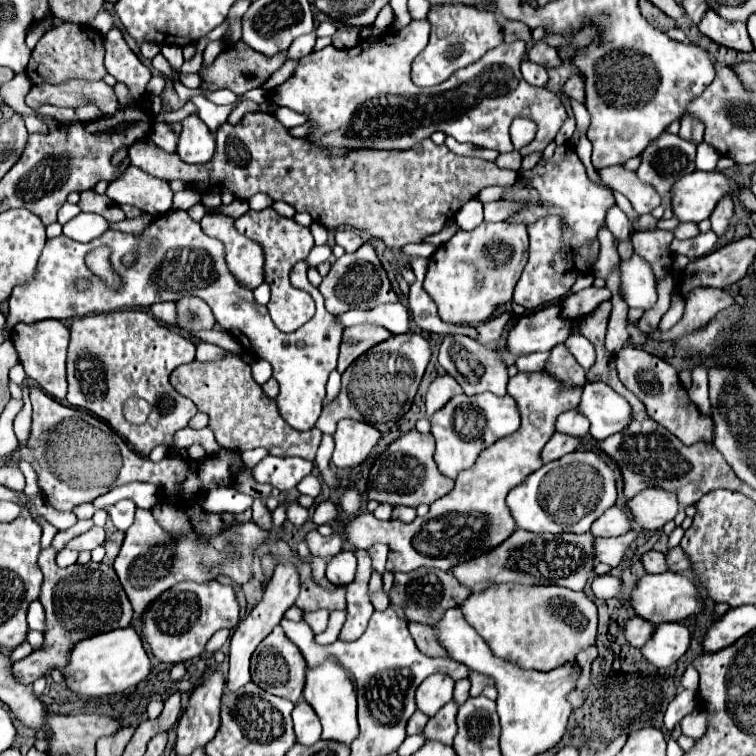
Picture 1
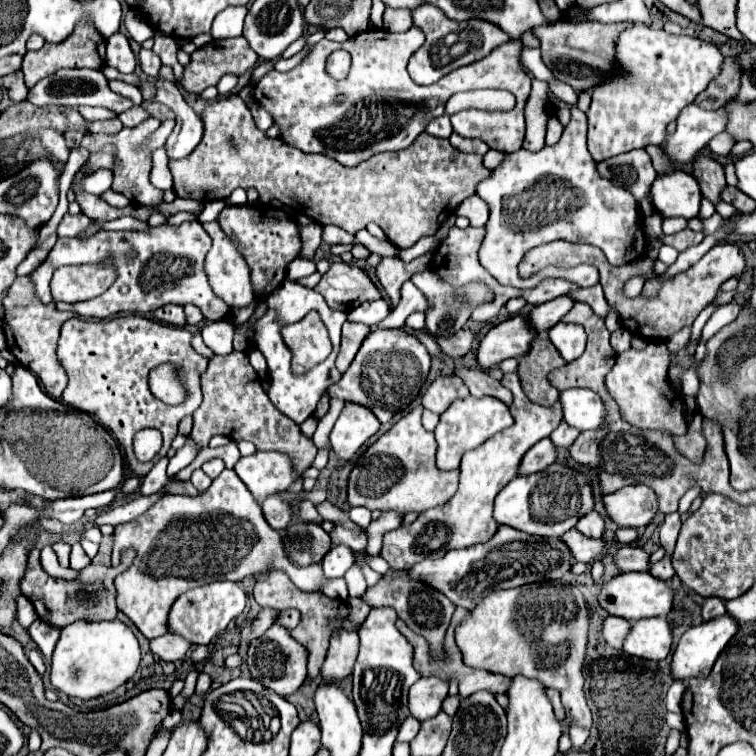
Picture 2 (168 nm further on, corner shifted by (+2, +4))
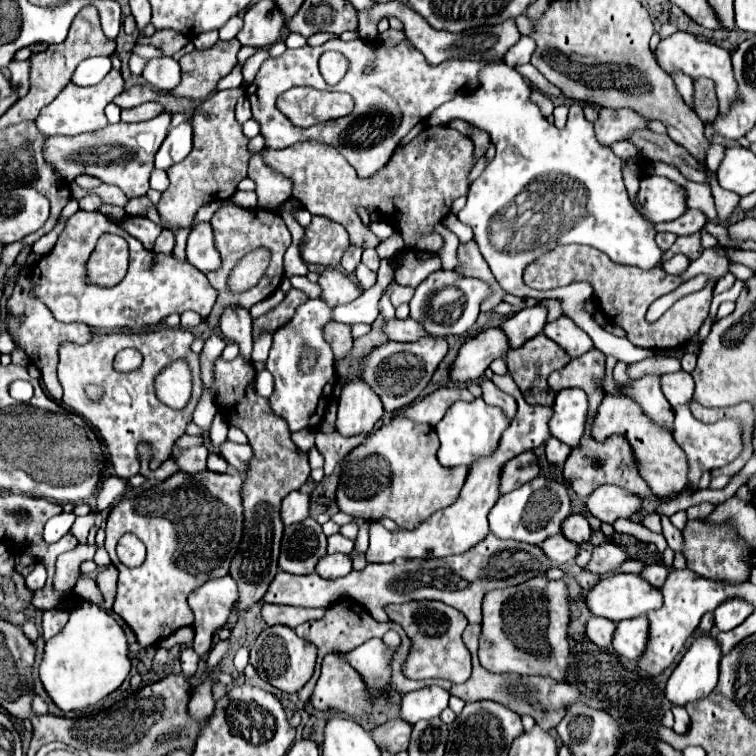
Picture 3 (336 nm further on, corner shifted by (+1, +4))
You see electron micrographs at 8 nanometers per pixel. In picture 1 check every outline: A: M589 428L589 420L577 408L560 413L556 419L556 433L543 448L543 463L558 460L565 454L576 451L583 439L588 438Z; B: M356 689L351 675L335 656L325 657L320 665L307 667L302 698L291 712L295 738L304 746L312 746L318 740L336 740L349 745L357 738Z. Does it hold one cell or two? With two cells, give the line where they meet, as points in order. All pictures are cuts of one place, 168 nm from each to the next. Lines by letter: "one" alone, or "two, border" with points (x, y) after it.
A: two, border (556, 431), (579, 436), (582, 439)
B: two, border (302, 698), (317, 715), (321, 728), (321, 738)

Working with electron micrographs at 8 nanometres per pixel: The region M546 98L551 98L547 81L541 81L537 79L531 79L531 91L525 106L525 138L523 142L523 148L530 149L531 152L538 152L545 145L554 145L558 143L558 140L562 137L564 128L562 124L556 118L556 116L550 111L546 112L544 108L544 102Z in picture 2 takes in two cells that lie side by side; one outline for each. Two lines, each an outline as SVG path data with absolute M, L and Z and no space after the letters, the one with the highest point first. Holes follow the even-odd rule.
M531 79L531 91L525 106L525 138L523 148L538 152L545 146L544 137L550 111L546 112L544 102L551 98L547 81Z
M551 113L549 115L549 119L546 122L547 128L546 128L546 134L545 134L545 137L544 137L545 145L552 146L554 144L557 144L558 140L562 137L561 135L564 132L565 127L563 127L562 124L559 121L560 120L558 120L553 113Z

